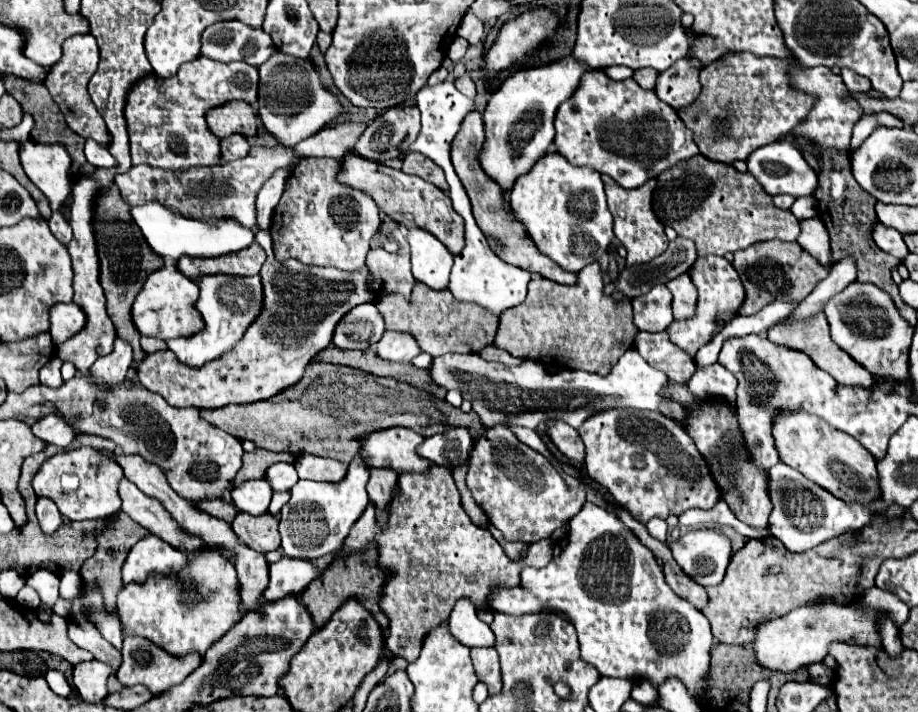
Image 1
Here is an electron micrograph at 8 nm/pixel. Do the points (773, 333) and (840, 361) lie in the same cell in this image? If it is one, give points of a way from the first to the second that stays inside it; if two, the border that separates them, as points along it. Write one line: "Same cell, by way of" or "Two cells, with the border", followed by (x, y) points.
Same cell, by way of (808, 342)

